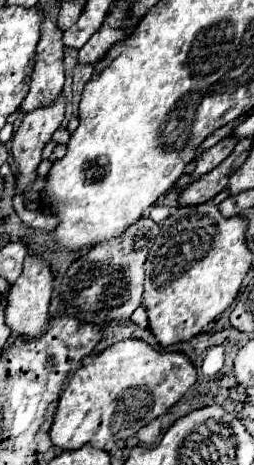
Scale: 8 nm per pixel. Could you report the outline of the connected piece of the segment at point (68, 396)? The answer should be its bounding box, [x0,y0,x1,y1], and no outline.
[49,339,197,449]

